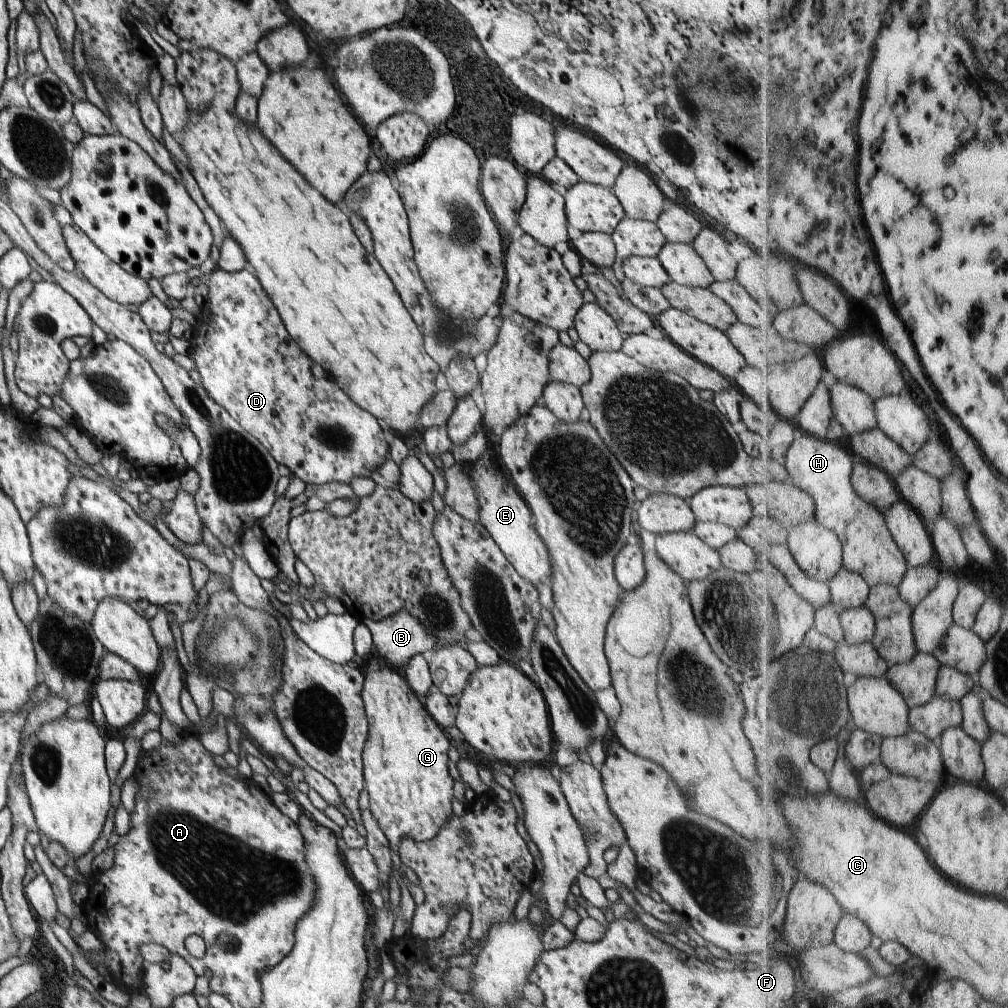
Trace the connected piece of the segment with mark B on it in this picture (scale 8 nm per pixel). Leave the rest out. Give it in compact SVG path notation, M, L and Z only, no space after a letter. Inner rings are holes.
M406 610L381 621L366 618L362 623L372 632L374 656L399 671L410 662L410 658L435 646L434 634L430 634L418 618L406 614Z

